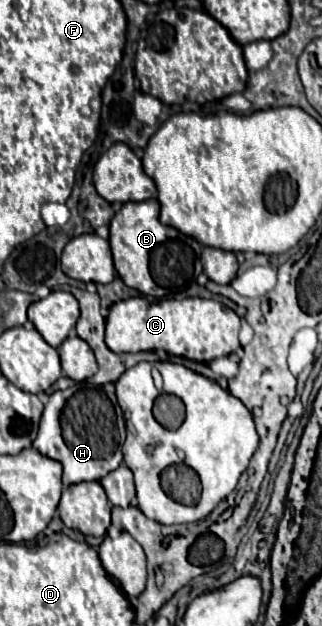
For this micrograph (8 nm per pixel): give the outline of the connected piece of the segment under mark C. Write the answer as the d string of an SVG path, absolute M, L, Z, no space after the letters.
M131 297L111 305L105 324L105 343L115 353L137 353L163 349L171 355L209 363L235 353L239 345L241 319L235 311L214 299L200 297L162 298L152 303L145 297Z

